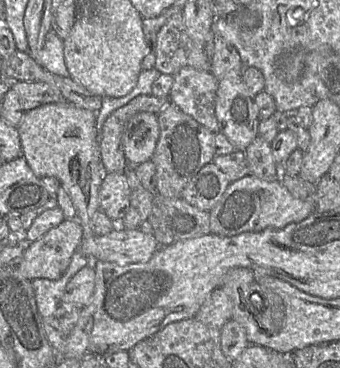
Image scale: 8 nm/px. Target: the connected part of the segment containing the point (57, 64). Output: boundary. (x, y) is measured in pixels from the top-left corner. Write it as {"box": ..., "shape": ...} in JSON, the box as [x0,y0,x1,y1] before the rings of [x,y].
{"box":[28,30,70,77],"shape":[[[53,30],[46,34],[44,43],[37,52],[28,54],[48,72],[61,77],[70,77],[64,59],[64,41]]]}

